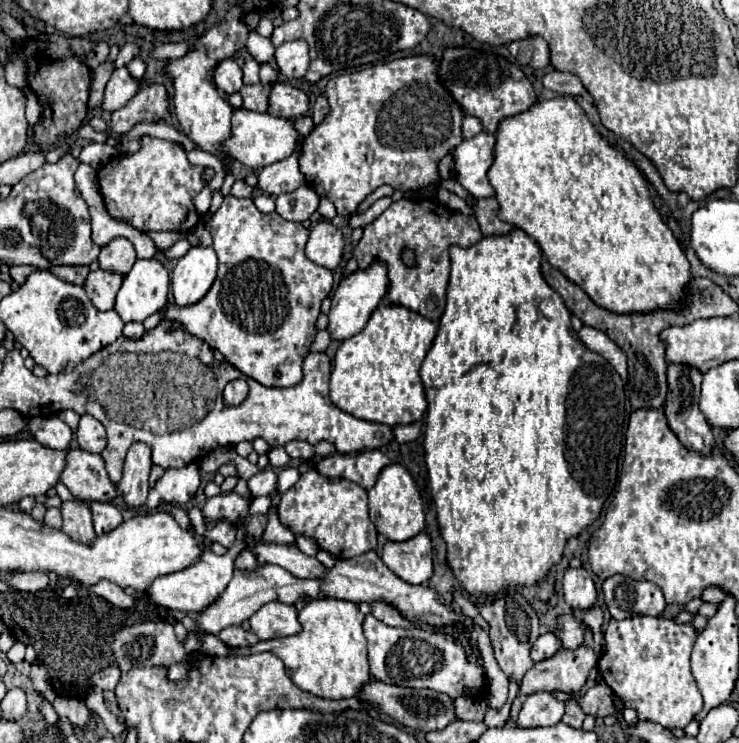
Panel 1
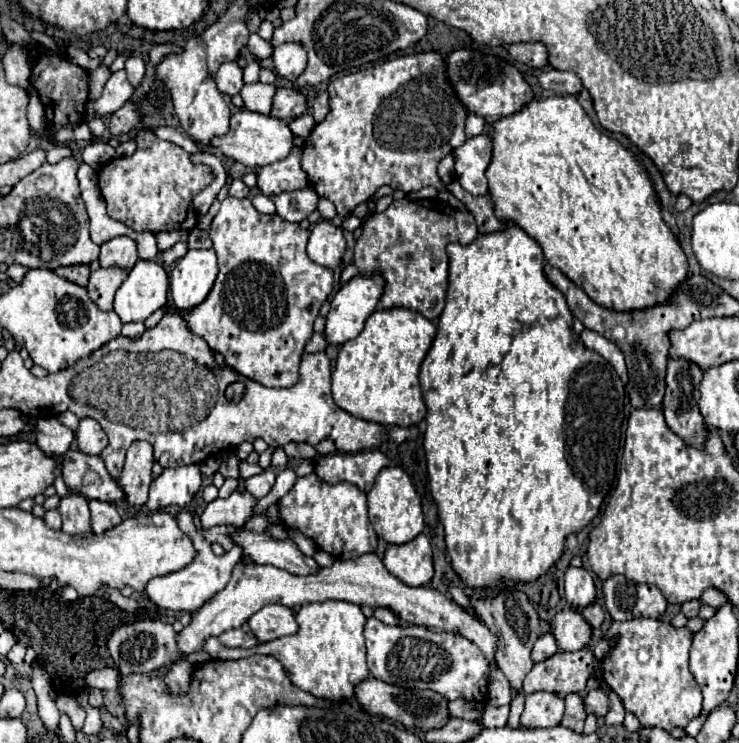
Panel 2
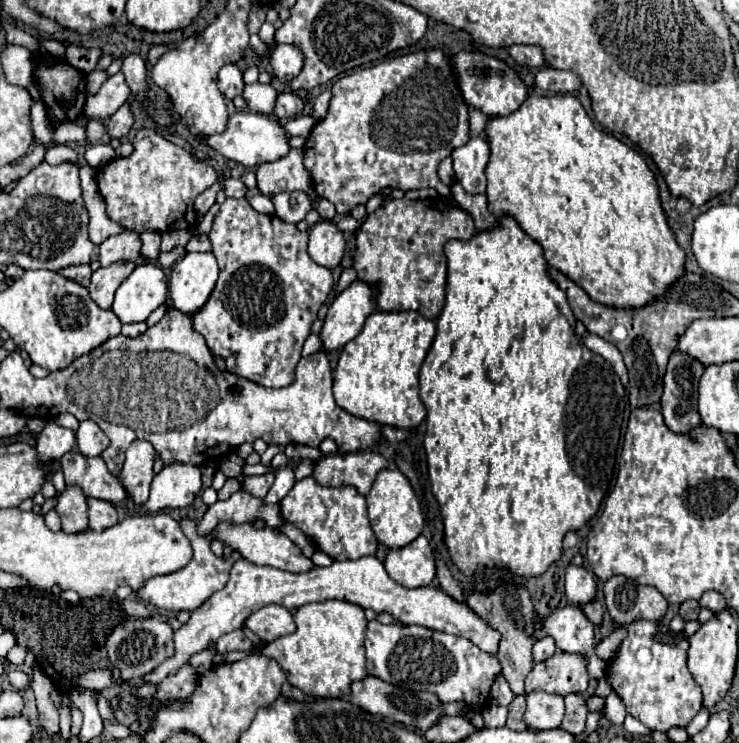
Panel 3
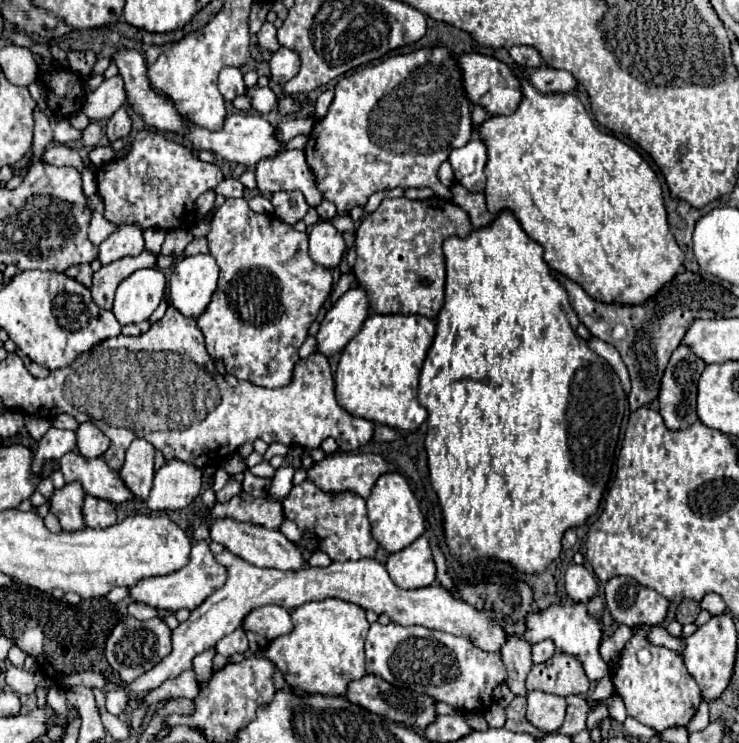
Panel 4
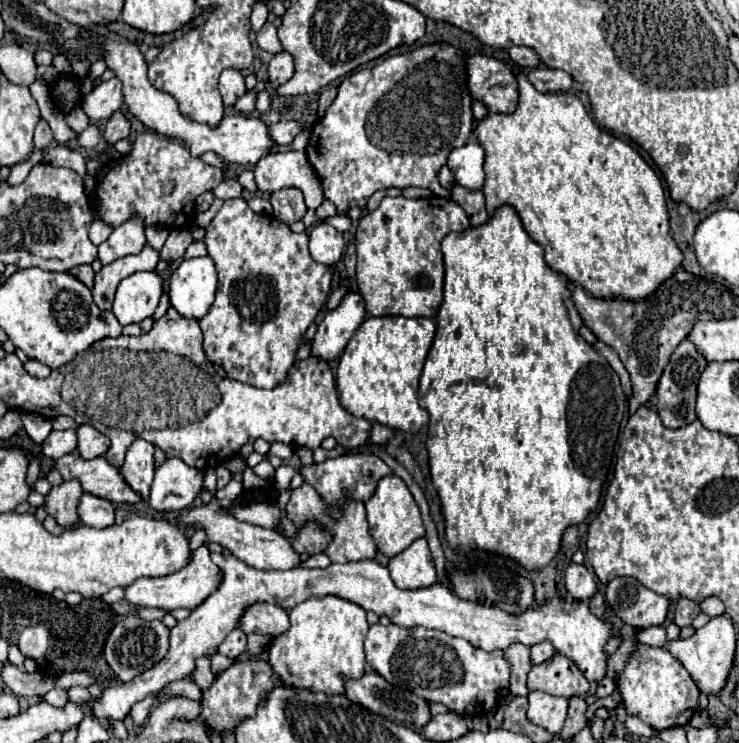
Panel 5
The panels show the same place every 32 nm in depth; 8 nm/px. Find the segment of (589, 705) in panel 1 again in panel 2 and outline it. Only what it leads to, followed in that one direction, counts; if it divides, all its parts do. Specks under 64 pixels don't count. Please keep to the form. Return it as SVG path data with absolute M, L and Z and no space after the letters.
M592 690L584 698L584 706L586 706L586 712L592 712L596 716L604 716L608 712L608 694L602 690Z

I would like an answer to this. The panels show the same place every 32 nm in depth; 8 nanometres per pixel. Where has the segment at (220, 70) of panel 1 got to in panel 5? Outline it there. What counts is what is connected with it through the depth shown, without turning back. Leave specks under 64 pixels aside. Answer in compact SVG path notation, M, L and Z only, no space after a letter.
M224 70L220 74L220 84L218 90L222 94L224 106L234 106L240 96L244 96L246 86L244 86L244 76L236 70Z

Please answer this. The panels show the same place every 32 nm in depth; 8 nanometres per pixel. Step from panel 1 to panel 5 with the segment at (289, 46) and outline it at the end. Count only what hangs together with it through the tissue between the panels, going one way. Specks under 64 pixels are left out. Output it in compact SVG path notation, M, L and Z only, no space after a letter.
M288 52L276 54L268 64L268 82L272 88L278 88L280 84L288 82L294 74L294 60Z

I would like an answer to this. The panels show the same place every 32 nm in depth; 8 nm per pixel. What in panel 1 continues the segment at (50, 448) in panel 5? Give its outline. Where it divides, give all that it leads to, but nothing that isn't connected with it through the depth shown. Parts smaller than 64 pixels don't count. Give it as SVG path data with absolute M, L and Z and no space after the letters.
M36 416L32 420L28 420L30 432L34 434L34 438L52 450L68 450L70 440L72 440L72 430L58 418L58 416Z

